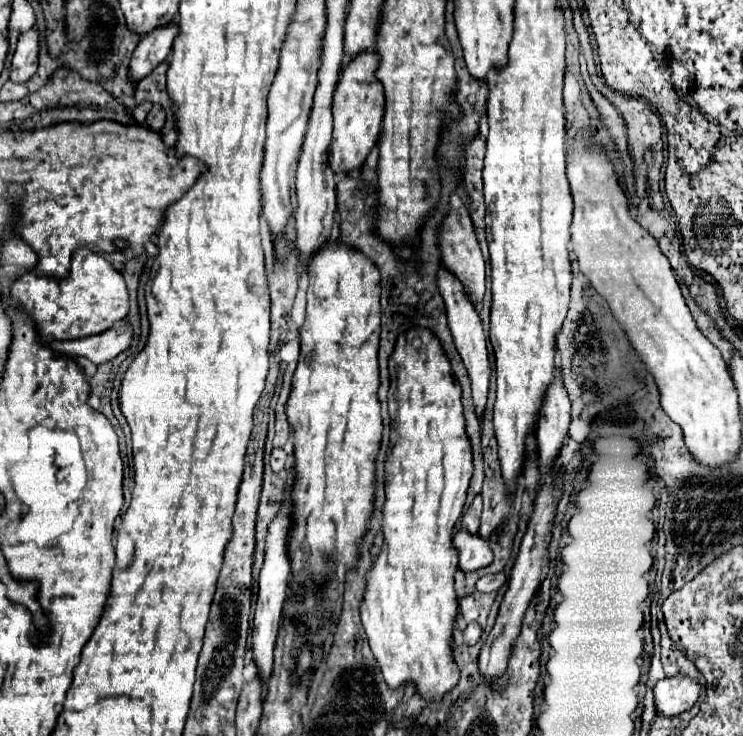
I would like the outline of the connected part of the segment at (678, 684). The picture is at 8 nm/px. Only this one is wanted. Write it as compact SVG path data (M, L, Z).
M671 676L663 678L655 686L655 706L657 712L671 718L689 710L701 694L701 686L695 678L689 676Z

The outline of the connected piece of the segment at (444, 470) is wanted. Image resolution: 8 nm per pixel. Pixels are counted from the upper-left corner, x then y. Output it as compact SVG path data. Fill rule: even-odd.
M413 328L407 334L401 334L397 344L395 344L395 352L389 358L389 374L391 374L391 388L389 388L389 418L391 418L391 432L389 432L389 450L385 456L385 504L383 504L383 522L381 522L381 532L375 537L371 547L371 554L376 556L377 550L381 554L377 556L377 560L373 562L371 570L367 572L367 586L365 586L365 594L363 594L363 602L361 602L361 622L365 626L367 638L369 638L369 646L375 654L375 658L381 664L381 672L385 676L385 682L391 688L399 688L407 682L415 682L415 688L421 696L431 698L431 700L439 700L445 692L449 692L457 680L459 680L459 668L453 662L453 654L451 654L451 632L453 632L453 622L455 622L455 614L457 614L457 594L453 588L453 574L457 572L457 550L453 548L453 526L459 520L461 512L463 512L463 504L465 504L465 496L467 496L467 488L469 488L469 480L473 474L473 458L471 458L471 442L465 434L465 420L463 420L463 406L461 406L461 388L459 382L455 382L455 376L451 372L451 364L437 340L437 336L425 328Z

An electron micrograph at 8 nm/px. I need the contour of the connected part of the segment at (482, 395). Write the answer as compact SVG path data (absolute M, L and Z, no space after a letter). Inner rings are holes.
M441 268L441 272L437 274L437 282L439 282L439 292L445 300L447 306L447 320L449 320L449 328L451 328L451 336L455 340L457 352L467 368L467 374L471 378L471 392L473 392L473 404L475 404L475 414L479 416L479 420L483 420L483 412L485 412L485 402L487 402L487 392L489 392L489 376L491 376L491 368L489 368L489 358L487 358L487 342L485 342L485 334L483 334L483 326L479 320L477 310L473 308L473 304L469 302L469 298L463 292L463 284L449 274L445 268Z

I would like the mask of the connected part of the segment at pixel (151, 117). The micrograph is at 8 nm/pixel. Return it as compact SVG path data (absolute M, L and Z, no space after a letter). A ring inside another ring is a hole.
M155 104L149 113L146 124L154 131L159 132L165 124L166 113L161 106Z

